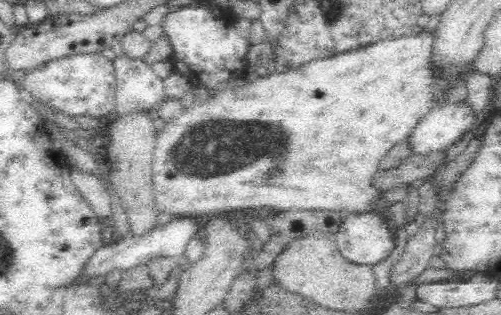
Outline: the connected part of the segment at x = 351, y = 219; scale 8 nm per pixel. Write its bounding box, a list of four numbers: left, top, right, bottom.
[334,213,395,266]

